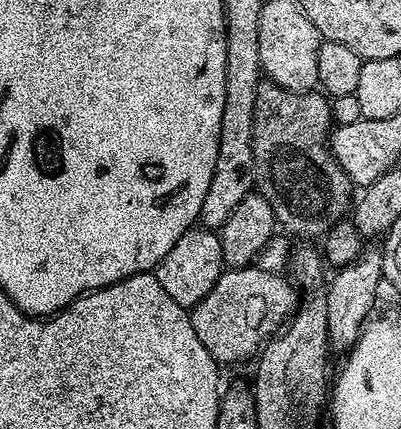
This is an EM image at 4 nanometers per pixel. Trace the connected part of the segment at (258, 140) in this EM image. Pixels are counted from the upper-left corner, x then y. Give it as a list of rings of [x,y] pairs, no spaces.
[[[272,83],[258,84],[253,112],[253,183],[256,192],[271,203],[278,226],[294,238],[301,237],[297,239],[320,238],[346,216],[351,205],[349,196],[355,186],[329,149],[333,124],[330,102],[320,92],[296,93]]]

